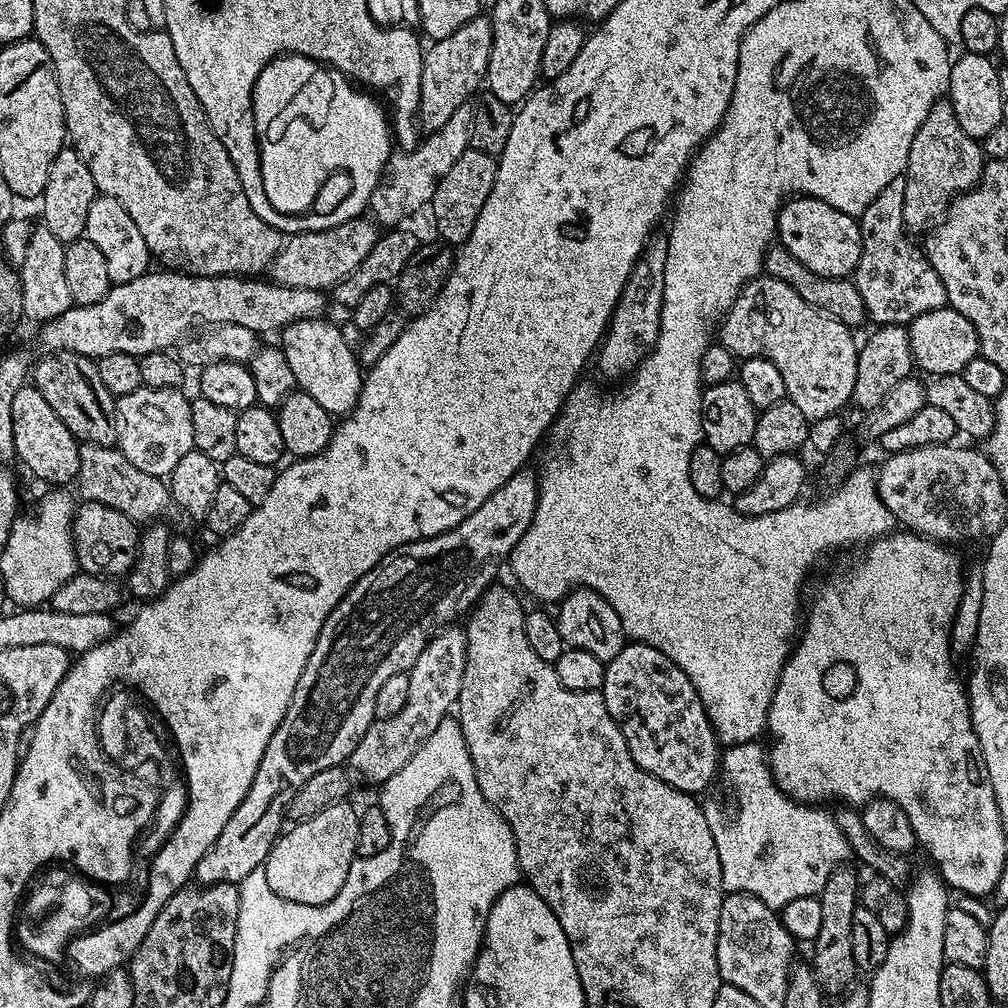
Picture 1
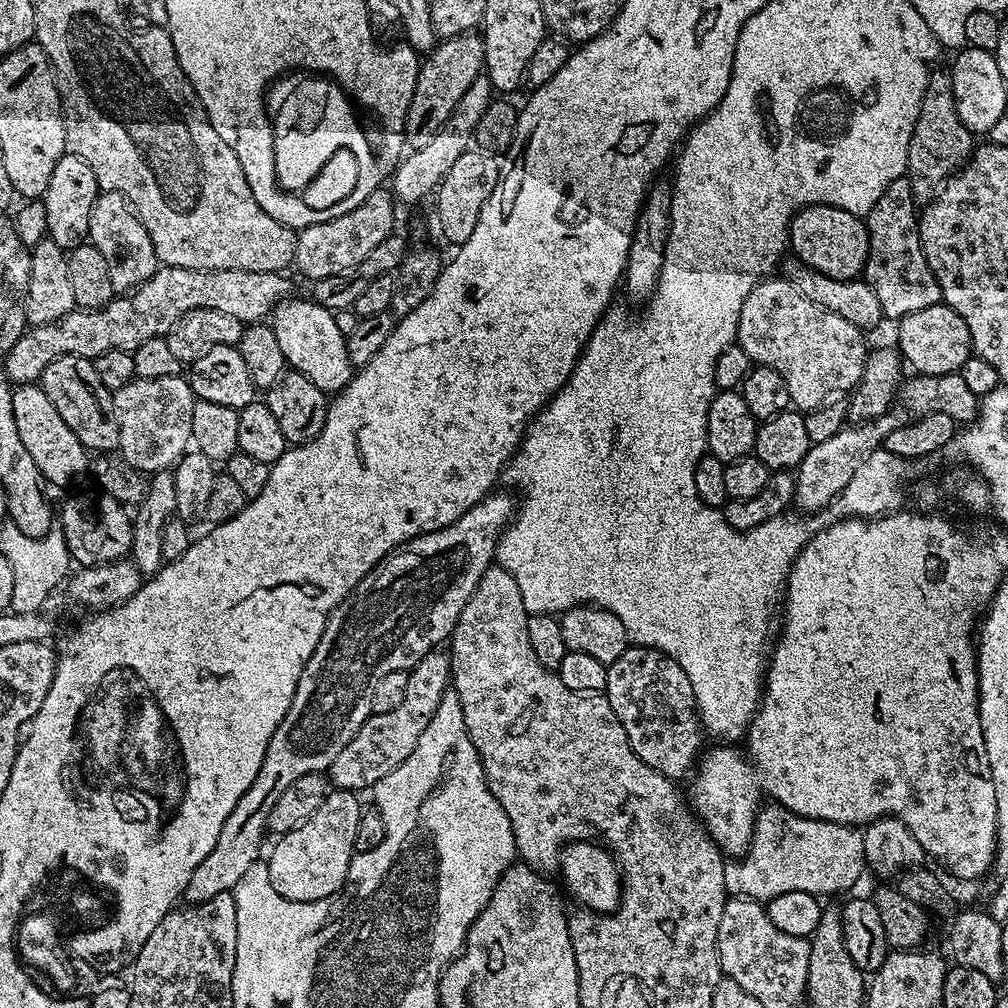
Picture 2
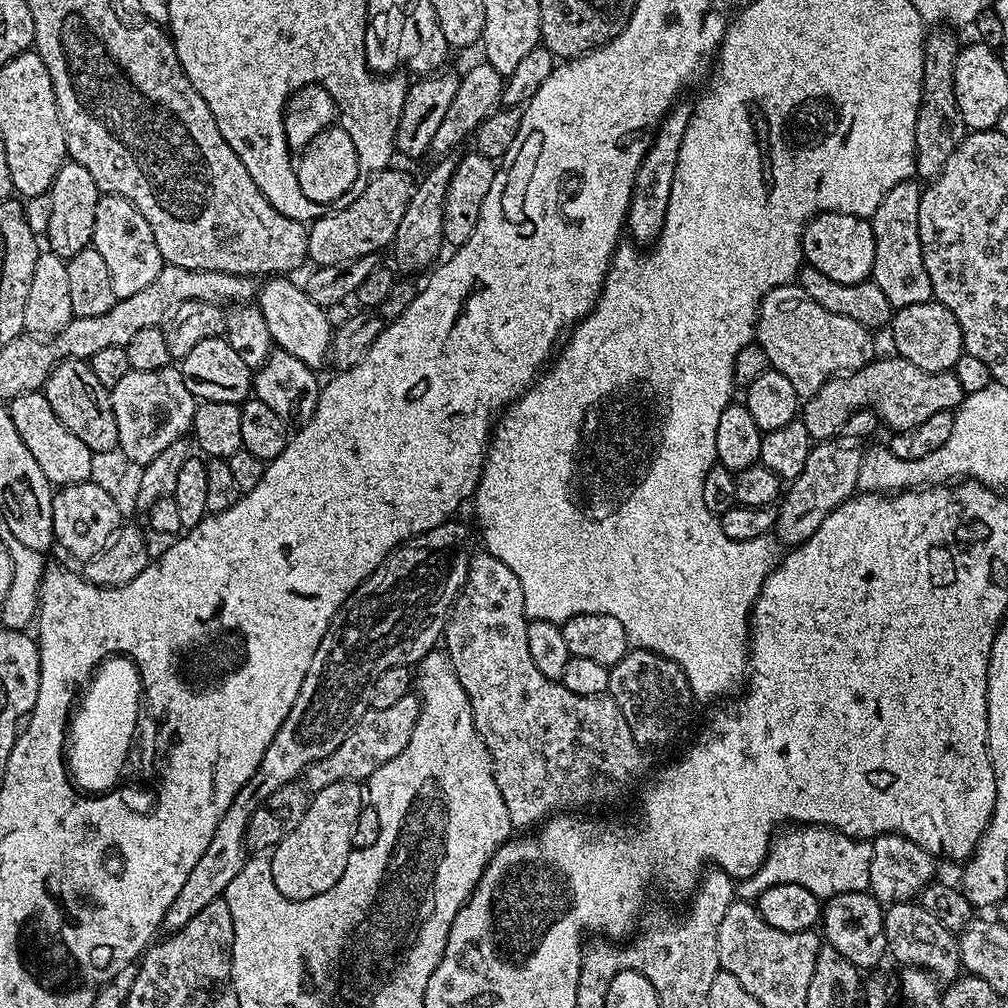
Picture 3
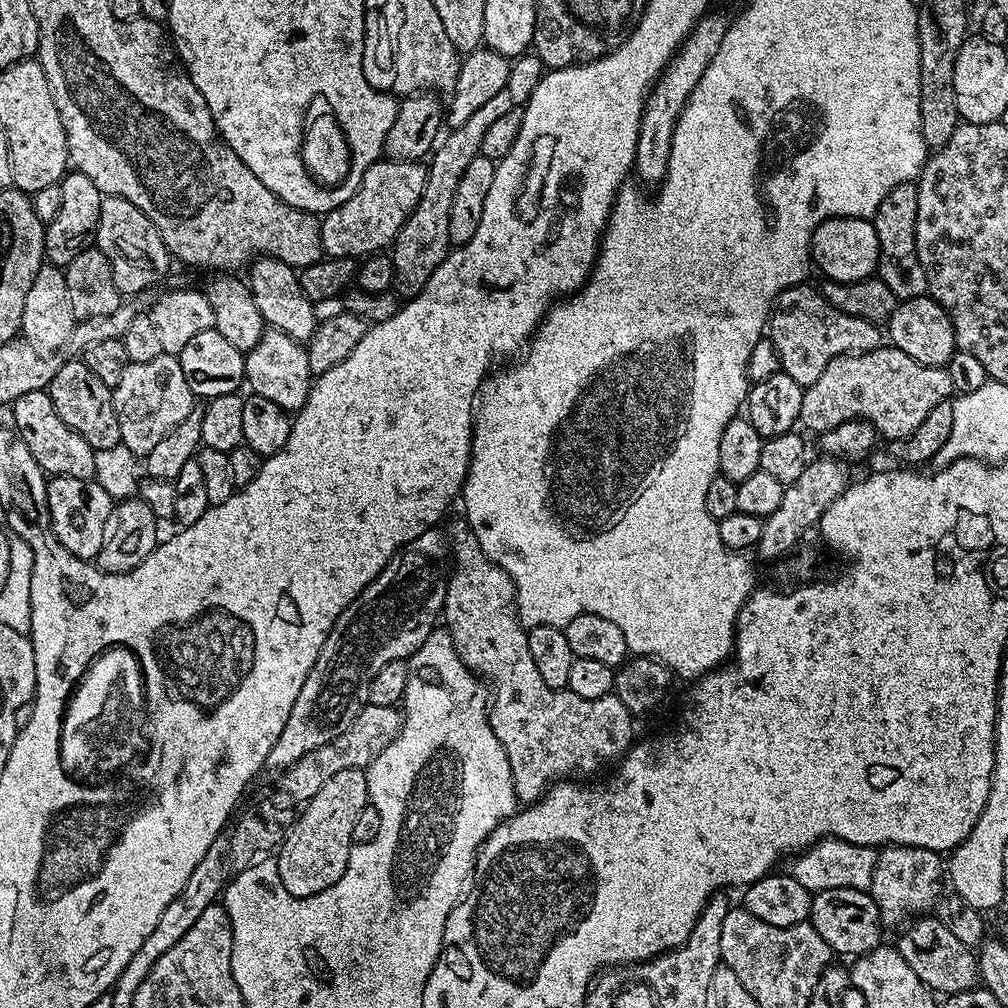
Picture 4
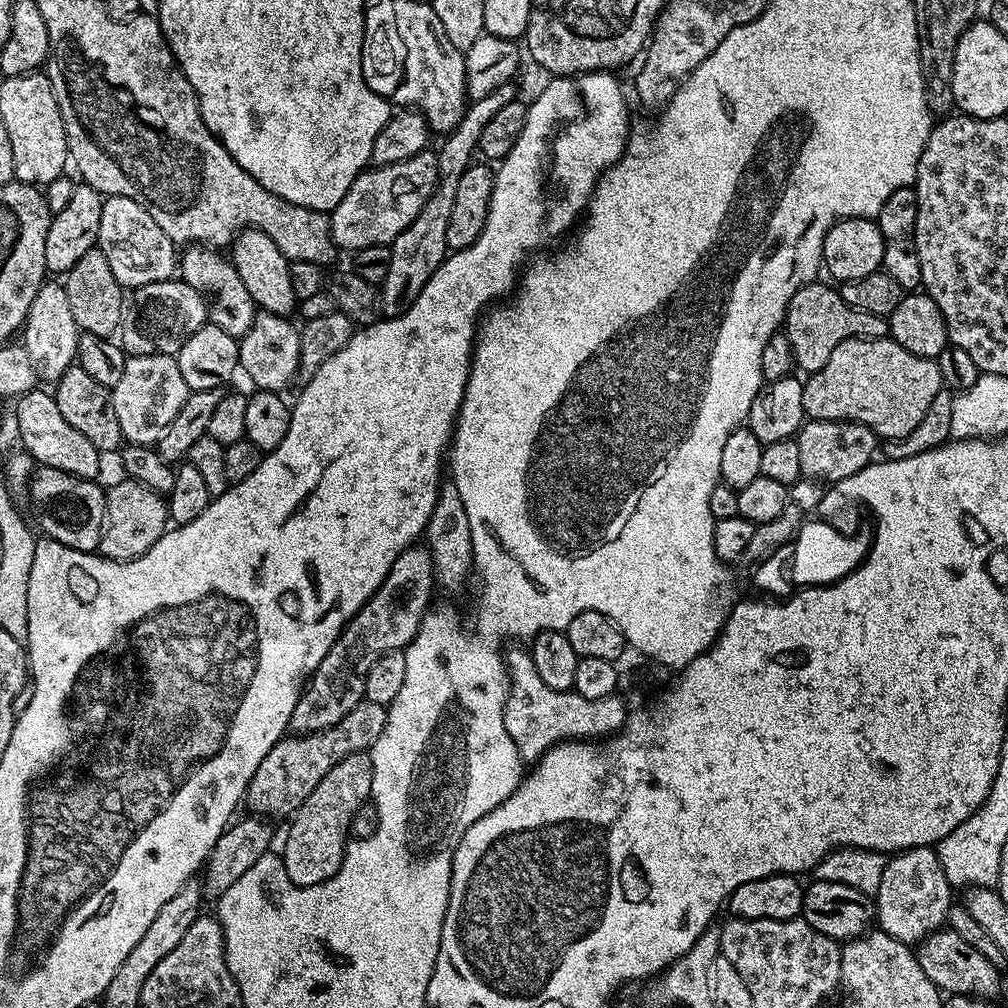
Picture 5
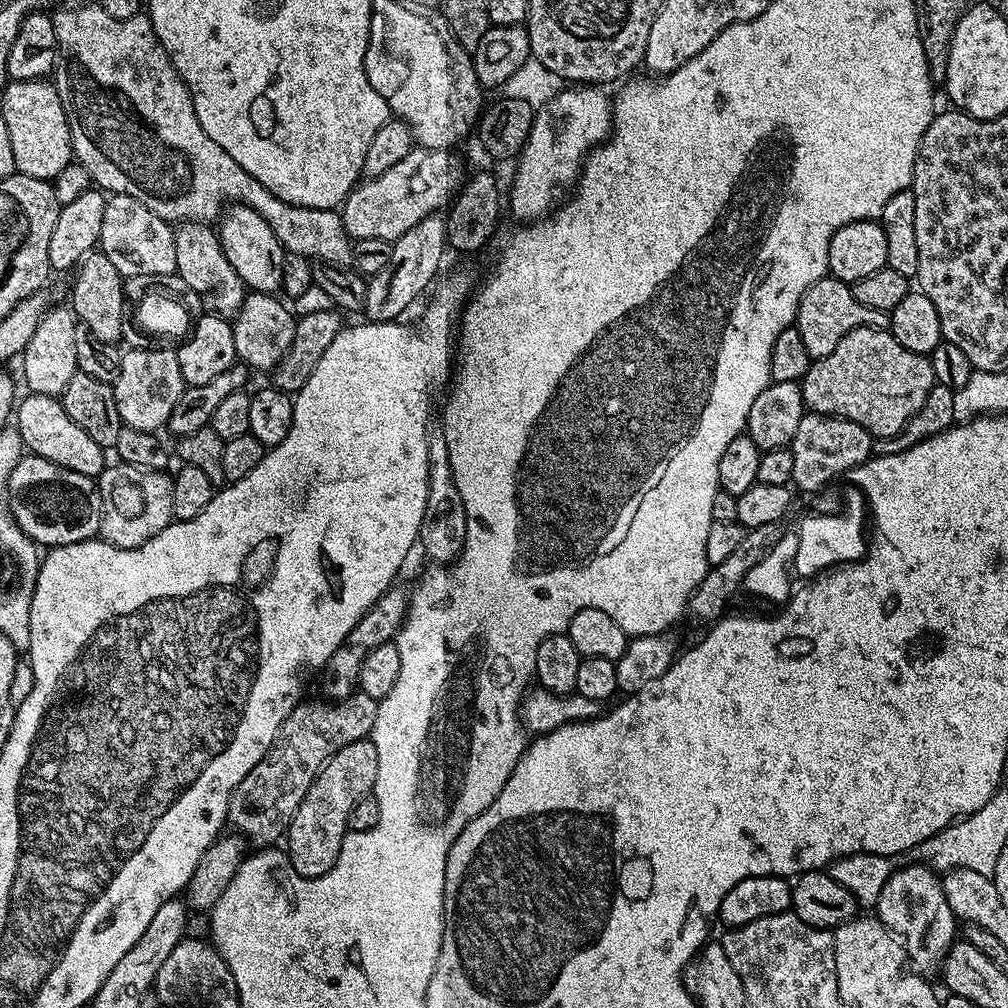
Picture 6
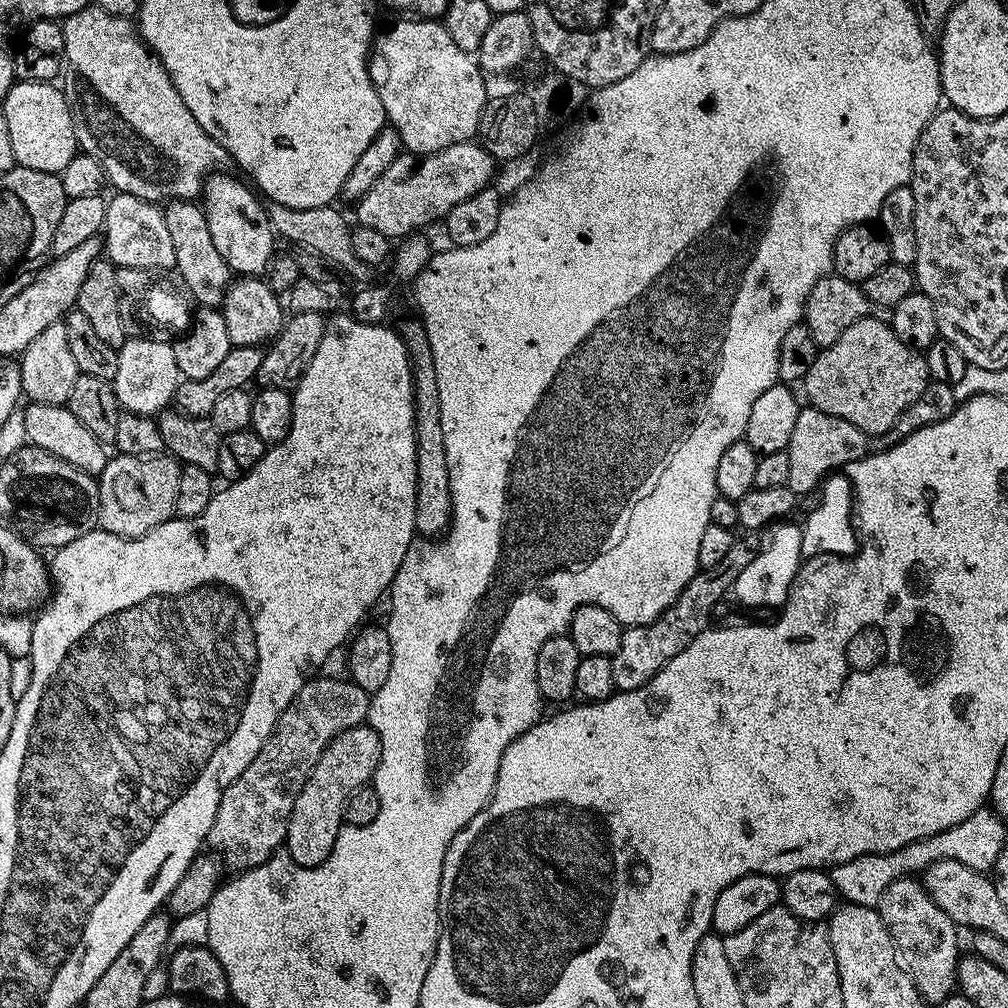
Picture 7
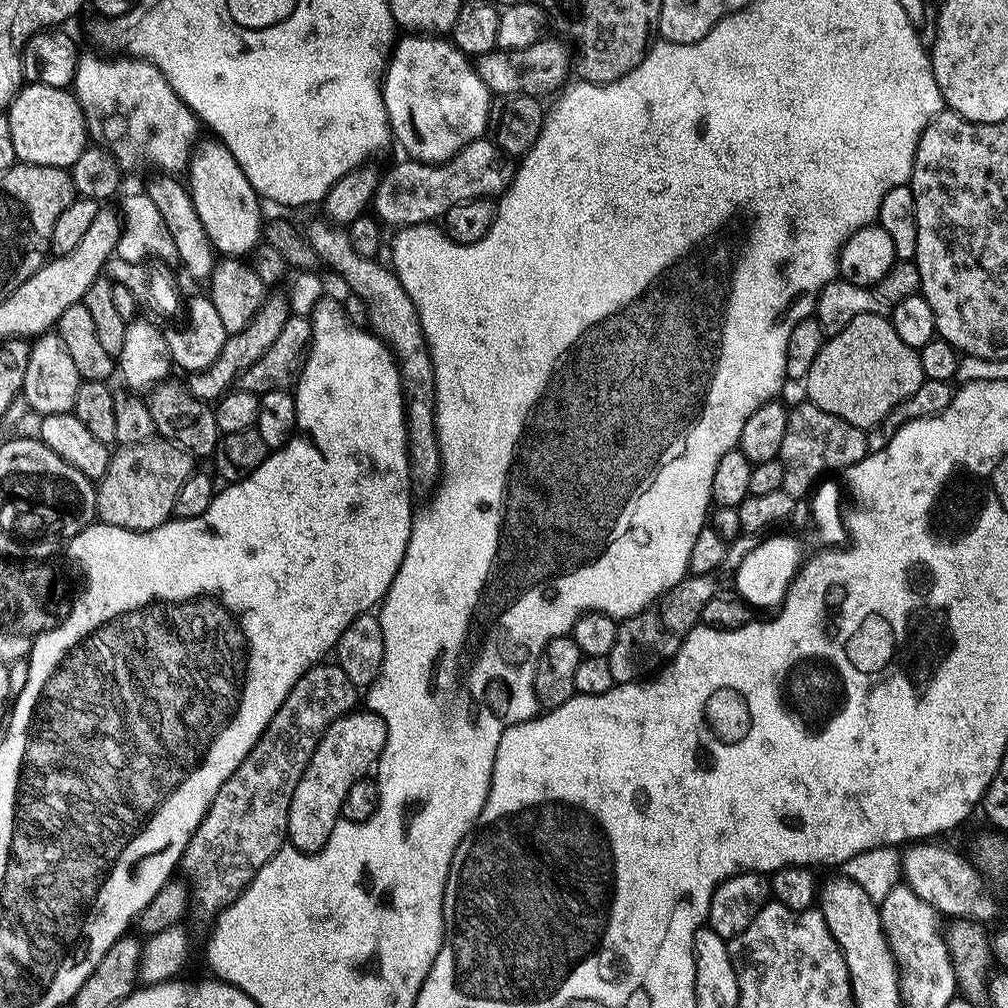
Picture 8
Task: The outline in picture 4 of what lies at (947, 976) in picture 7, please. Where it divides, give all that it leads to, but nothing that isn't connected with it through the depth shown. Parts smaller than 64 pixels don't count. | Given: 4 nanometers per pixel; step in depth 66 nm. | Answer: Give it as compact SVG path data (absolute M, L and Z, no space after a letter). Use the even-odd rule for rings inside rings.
M901 844L881 847L876 857L874 878L872 879L872 887L870 889L874 902L880 908L881 922L885 926L892 926L892 924L900 926L909 918L931 913L936 907L936 901L942 895L940 880L942 884L942 877L945 875L945 872L946 868L942 863L942 856L939 852L931 852L918 846L902 846Z

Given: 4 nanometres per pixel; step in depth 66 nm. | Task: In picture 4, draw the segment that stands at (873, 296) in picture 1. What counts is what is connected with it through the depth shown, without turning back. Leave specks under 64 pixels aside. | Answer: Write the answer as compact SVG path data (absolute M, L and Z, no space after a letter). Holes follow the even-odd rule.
M899 184L882 198L882 206L878 206L874 223L878 234L880 257L876 263L878 279L886 282L890 290L894 290L897 301L918 298L928 291L926 270L918 262L918 246L916 245L916 223L918 222L918 190L916 184Z

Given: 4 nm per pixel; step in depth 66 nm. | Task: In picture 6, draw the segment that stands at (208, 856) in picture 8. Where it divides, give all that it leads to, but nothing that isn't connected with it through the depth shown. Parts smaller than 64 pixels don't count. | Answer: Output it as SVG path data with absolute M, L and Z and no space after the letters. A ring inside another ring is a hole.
M357 690L345 700L327 703L316 700L313 704L297 704L286 722L282 722L270 750L232 791L227 823L233 824L249 845L275 845L276 839L287 833L288 823L328 759L342 746L371 737L378 701L370 694Z

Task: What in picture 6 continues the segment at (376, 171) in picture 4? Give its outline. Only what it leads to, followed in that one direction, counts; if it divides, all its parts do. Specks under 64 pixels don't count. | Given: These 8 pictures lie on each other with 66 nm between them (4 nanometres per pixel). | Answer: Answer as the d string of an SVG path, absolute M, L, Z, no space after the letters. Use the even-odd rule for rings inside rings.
M413 146L410 154L406 154L402 162L390 166L390 170L357 183L339 209L348 237L352 240L382 238L395 242L410 230L410 226L418 226L422 218L439 213L460 191L466 179L466 171L454 153L446 148Z

